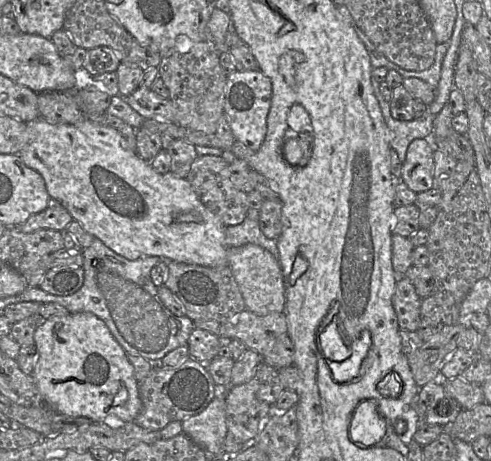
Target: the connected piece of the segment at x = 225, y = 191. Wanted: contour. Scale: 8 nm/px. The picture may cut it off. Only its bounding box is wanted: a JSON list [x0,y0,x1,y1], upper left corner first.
[186,156,250,226]

